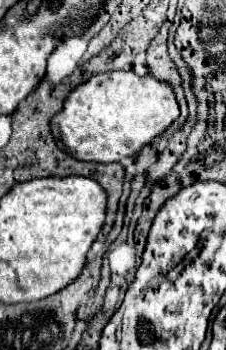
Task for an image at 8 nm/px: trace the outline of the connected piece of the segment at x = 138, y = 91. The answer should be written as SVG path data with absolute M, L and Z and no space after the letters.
M106 71L90 77L84 85L78 85L68 95L60 115L52 119L52 135L68 155L80 161L114 163L120 161L122 157L136 155L144 145L162 135L178 117L180 117L178 101L172 87L166 81L158 81L152 75L138 77L134 71Z

